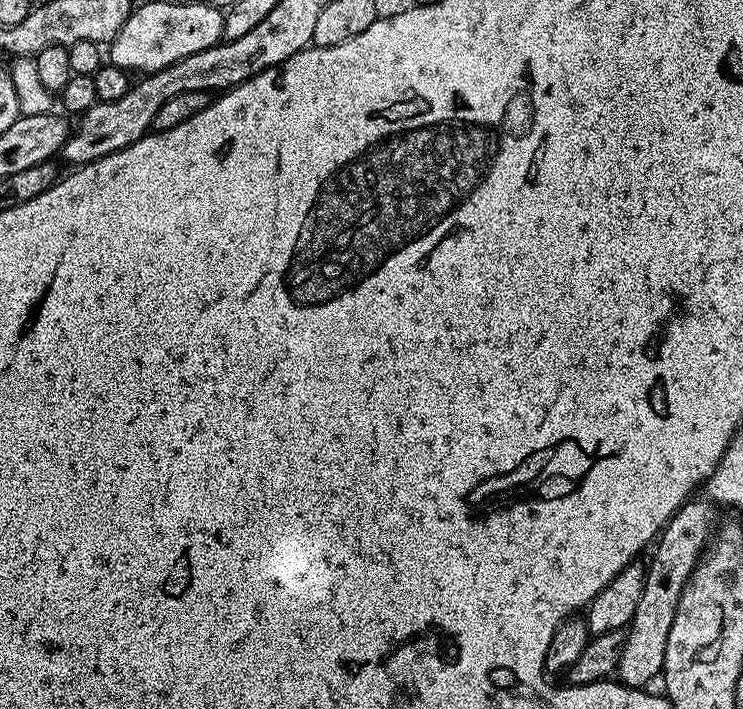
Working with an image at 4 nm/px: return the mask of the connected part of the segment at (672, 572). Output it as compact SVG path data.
M705 498L696 499L689 499L688 503L683 504L672 515L672 521L665 526L655 541L656 553L653 554L652 561L647 561L644 589L636 612L632 615L630 631L627 633L624 649L620 655L618 680L628 688L647 689L648 683L663 673L666 640L670 638L670 626L674 626L678 602L692 576L692 571L700 563L701 556L713 539L714 529L718 524L717 505Z

